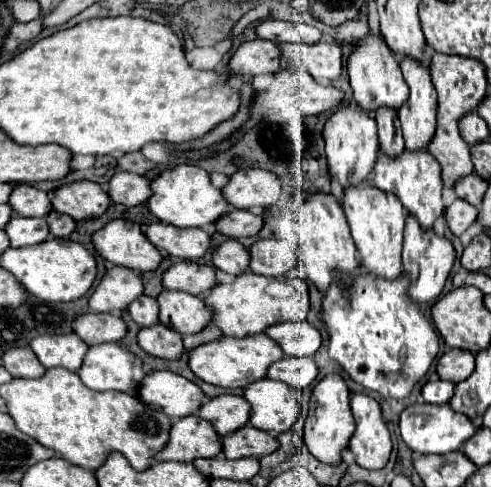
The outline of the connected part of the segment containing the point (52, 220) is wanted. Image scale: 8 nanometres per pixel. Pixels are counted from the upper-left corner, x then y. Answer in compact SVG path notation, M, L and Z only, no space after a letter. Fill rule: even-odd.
M52 211L46 217L46 221L50 225L52 237L70 237L70 233L76 229L76 221L64 213L58 213L58 211Z

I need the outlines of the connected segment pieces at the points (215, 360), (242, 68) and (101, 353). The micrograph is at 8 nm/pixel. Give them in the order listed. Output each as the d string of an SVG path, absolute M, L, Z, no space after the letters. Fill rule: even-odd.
M260 333L254 337L244 337L244 339L220 337L218 341L200 345L194 351L190 351L188 365L190 365L192 373L206 383L212 383L218 387L230 387L230 389L236 389L236 387L244 389L246 385L266 377L268 367L274 361L280 361L280 357L284 357L284 351L280 349L280 345L276 345L276 341L272 341L270 337Z
M256 39L244 41L240 49L230 59L230 71L236 75L260 75L260 73L276 73L284 67L284 59L280 47L272 41Z
M102 343L88 349L78 375L94 391L132 393L138 389L146 371L142 361L122 345Z

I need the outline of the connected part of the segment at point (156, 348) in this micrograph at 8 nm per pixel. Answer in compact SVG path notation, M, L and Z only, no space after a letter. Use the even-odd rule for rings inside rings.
M154 325L154 327L144 327L138 333L138 345L160 359L180 359L184 353L182 345L182 335L176 333L174 329L168 329L166 325Z

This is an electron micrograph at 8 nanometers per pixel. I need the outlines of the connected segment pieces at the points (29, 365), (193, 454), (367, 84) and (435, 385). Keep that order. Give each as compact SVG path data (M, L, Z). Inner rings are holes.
M16 347L6 351L2 357L2 363L12 377L36 379L46 373L46 369L40 365L38 357L32 353L30 347Z
M196 415L178 419L172 425L168 445L154 457L154 461L194 461L200 457L218 457L222 453L220 435L212 425Z
M368 35L356 47L356 51L348 59L348 75L350 75L350 85L354 91L354 101L364 111L368 111L370 117L374 117L376 109L380 109L380 107L390 107L390 109L398 111L408 101L408 85L402 79L400 65L382 37Z
M428 381L424 387L422 387L422 397L426 403L434 403L434 405L444 405L452 399L452 393L454 393L454 385L450 381Z

